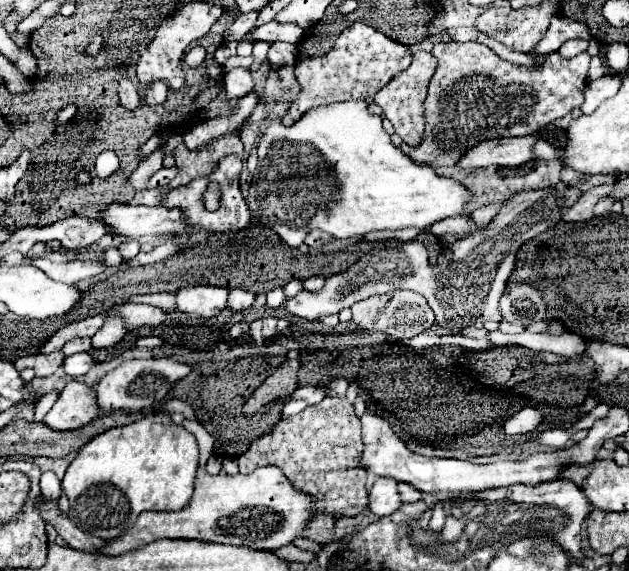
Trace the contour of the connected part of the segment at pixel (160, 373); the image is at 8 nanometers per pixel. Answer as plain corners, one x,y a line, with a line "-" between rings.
130,359
130,361
122,361
116,369
108,371
98,387
96,387
96,397
98,397
98,405
104,411
112,411
112,409
124,409
124,411
140,411
146,407
152,407
154,403
162,401
168,393
168,389
178,383
180,379
184,379
190,373
190,365
186,363
176,363
172,359

